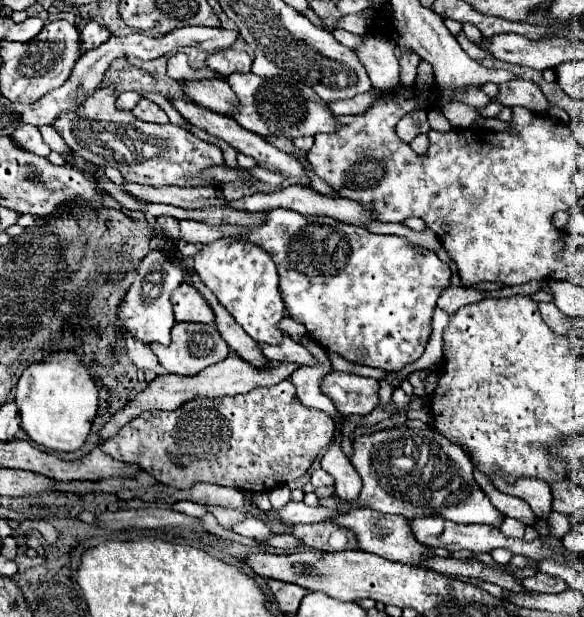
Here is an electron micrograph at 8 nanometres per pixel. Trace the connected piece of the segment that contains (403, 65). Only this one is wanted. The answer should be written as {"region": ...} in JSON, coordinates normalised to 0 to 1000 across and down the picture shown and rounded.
{"region":[[[692,86],[683,96],[685,135],[700,141],[707,138],[714,122],[714,107],[721,94],[712,86]]]}

